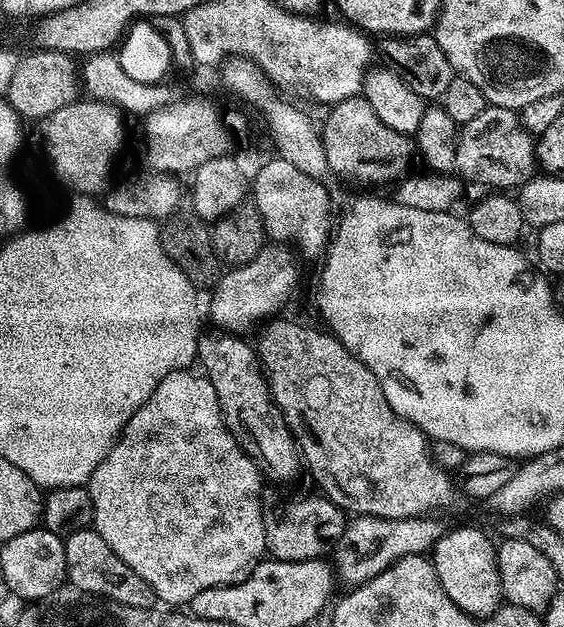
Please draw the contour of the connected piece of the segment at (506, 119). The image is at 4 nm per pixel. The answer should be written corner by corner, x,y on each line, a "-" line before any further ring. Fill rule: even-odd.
485,105
484,110
478,112
478,116
459,127
454,170
461,179
469,178
472,182
482,182
490,186
486,188
519,188
534,174
533,135
520,125
517,111

